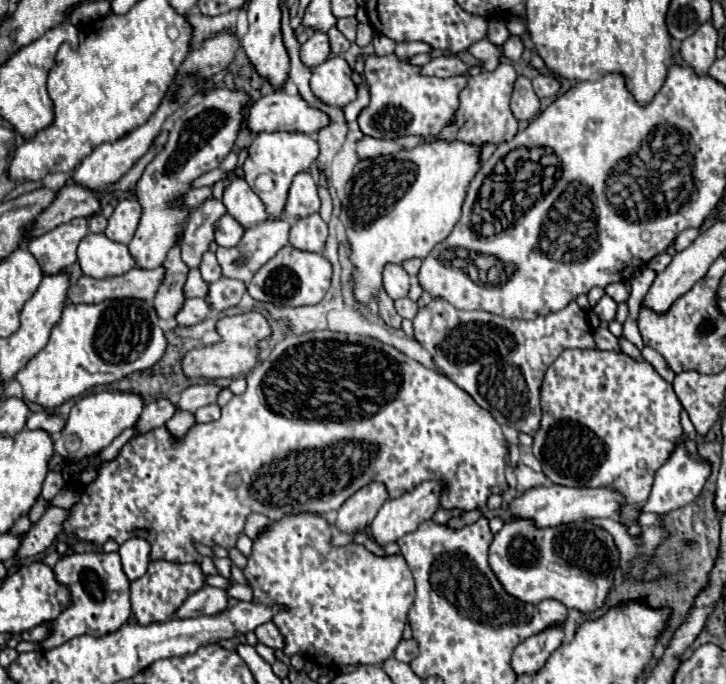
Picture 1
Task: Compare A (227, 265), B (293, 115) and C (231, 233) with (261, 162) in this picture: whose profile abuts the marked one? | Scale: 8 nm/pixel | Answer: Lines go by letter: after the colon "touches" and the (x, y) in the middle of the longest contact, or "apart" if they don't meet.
A: touches (276, 218)
B: touches (286, 131)
C: apart

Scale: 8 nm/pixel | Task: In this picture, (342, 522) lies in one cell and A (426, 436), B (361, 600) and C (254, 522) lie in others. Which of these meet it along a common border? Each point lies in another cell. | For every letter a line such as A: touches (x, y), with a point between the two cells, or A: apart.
A: touches (359, 489)
B: touches (332, 523)
C: apart

